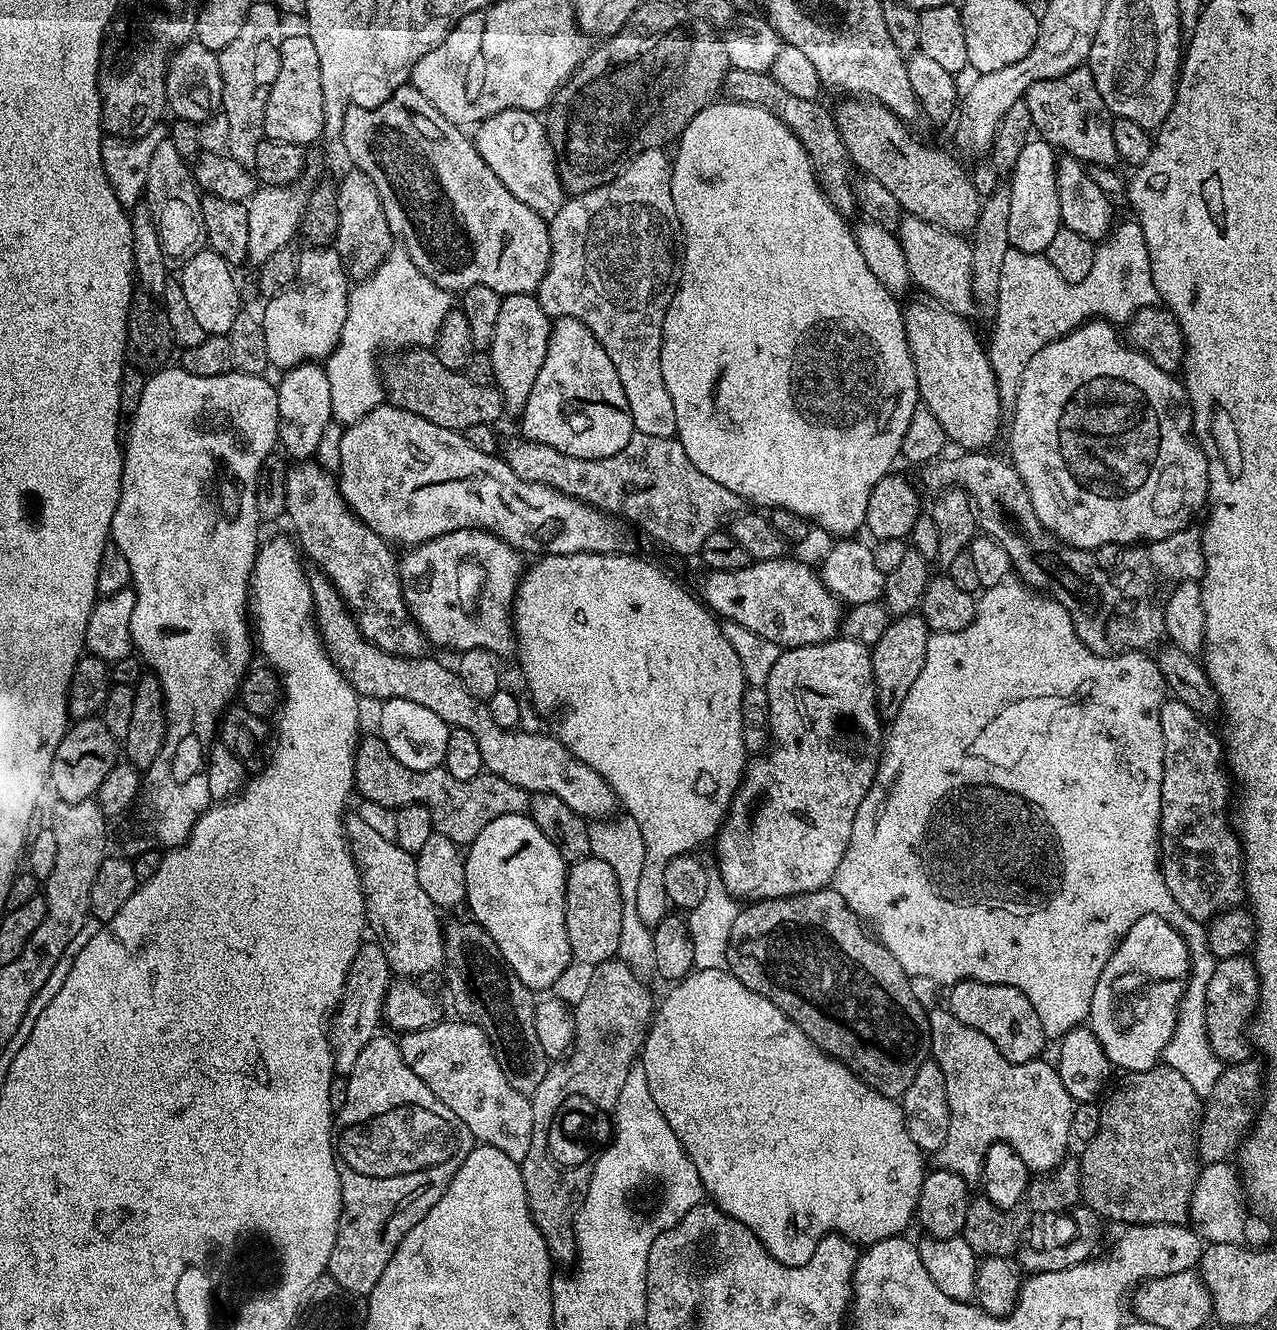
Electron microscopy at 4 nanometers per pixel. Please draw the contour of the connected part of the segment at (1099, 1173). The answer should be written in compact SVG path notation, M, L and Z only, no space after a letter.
M1158 1063L1150 1070L1142 1070L1141 1072L1129 1072L1125 1084L1120 1084L1112 1093L1107 1093L1108 1101L1100 1104L1100 1125L1098 1126L1098 1134L1094 1134L1094 1138L1090 1138L1083 1145L1084 1153L1078 1156L1080 1166L1080 1190L1079 1195L1084 1196L1083 1203L1091 1208L1097 1216L1108 1220L1121 1220L1121 1225L1131 1226L1134 1224L1182 1224L1189 1223L1188 1211L1190 1210L1190 1198L1192 1191L1196 1185L1196 1177L1199 1176L1201 1165L1198 1163L1198 1129L1202 1119L1202 1097L1196 1093L1194 1086L1190 1086L1190 1082L1186 1082L1186 1078L1182 1078L1182 1074L1178 1074L1178 1070L1174 1070L1166 1063Z

